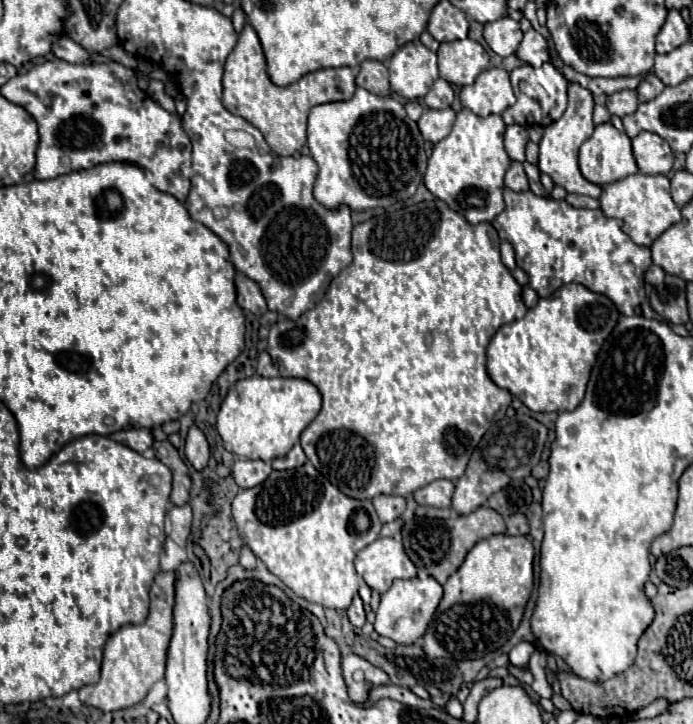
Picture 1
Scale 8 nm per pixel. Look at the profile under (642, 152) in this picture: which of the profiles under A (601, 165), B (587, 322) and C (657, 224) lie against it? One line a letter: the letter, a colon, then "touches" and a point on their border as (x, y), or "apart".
A: touches (633, 155)
B: apart
C: touches (653, 174)

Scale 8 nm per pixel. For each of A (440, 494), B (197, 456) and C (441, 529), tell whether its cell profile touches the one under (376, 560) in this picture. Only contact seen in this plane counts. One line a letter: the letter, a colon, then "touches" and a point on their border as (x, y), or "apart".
A: apart
B: apart
C: touches (408, 555)

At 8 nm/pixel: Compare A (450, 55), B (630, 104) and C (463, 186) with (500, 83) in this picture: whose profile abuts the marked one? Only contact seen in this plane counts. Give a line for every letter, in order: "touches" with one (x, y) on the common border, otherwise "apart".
A: touches (476, 77)
B: apart
C: touches (480, 115)

